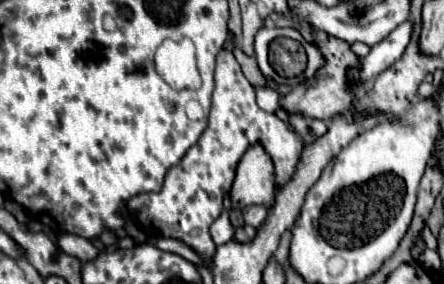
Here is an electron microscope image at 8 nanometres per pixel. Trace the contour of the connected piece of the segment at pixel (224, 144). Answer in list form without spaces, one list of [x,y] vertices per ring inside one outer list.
[[[221,49],[217,55],[217,83],[213,91],[213,105],[207,119],[207,129],[199,141],[185,153],[179,165],[171,167],[165,177],[165,185],[159,193],[141,193],[127,201],[127,209],[133,219],[145,229],[147,235],[173,237],[189,245],[205,265],[211,265],[215,255],[215,243],[209,227],[223,211],[223,199],[231,193],[237,163],[251,145],[261,145],[269,153],[275,165],[275,187],[281,189],[291,181],[301,157],[301,141],[289,131],[287,123],[275,113],[263,111],[255,103],[255,89],[241,73],[241,67],[229,49]]]

